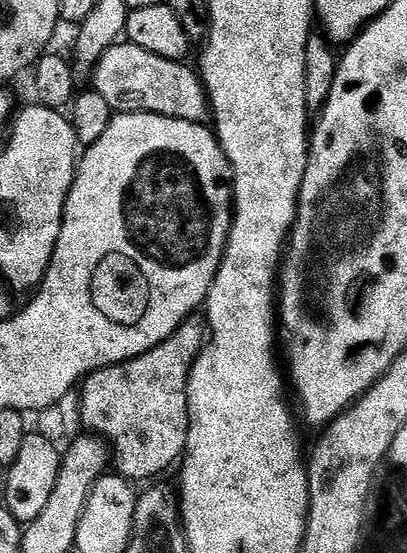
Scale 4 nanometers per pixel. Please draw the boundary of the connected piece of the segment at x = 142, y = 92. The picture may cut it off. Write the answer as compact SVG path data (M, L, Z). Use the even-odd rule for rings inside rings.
M122 40L99 60L91 75L91 86L111 104L117 114L158 114L188 122L208 123L211 118L209 100L200 73L185 62L163 60L147 48Z

